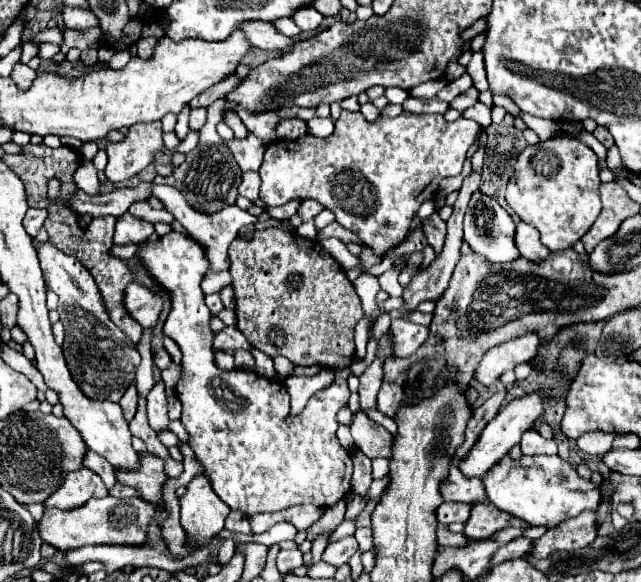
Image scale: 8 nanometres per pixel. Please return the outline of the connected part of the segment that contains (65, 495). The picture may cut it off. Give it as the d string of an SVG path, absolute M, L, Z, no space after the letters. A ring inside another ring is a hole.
M81 468L67 474L63 486L45 500L45 506L71 510L83 506L89 498L105 498L107 494L109 492L97 474L89 468Z

